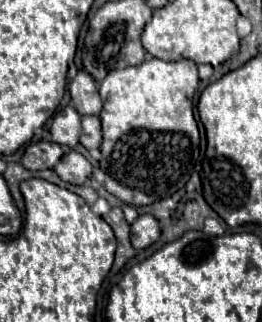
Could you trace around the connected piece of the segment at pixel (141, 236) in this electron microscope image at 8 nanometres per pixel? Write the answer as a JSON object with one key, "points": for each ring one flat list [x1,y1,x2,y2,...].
{"points":[[139,215,131,223,131,245,139,251,153,245,159,239,159,223,153,215]]}

